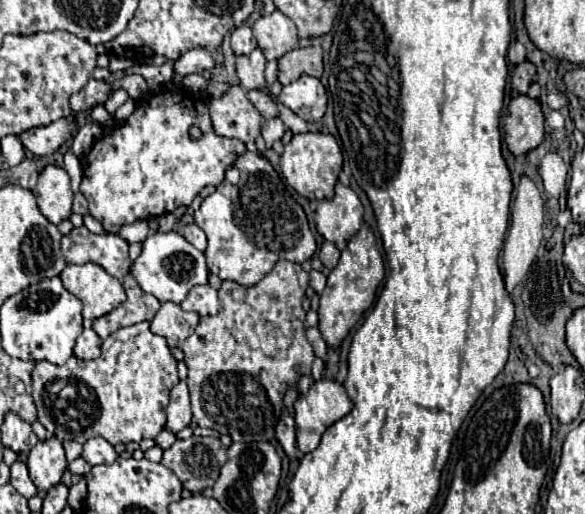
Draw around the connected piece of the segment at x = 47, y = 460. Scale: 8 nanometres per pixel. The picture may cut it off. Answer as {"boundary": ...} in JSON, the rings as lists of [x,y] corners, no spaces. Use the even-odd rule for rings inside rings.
{"boundary":[[[52,437],[48,441],[40,441],[28,455],[28,471],[30,479],[38,487],[40,493],[46,493],[50,487],[58,485],[62,473],[66,469],[66,455],[62,443]]]}

